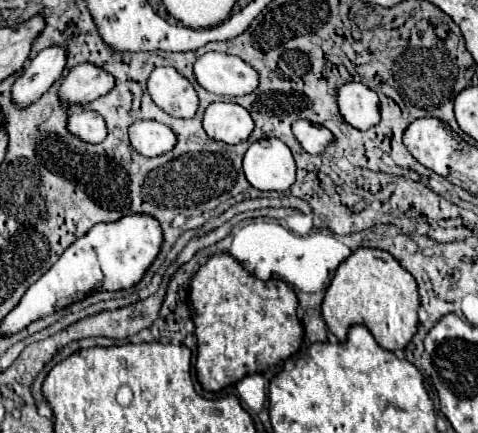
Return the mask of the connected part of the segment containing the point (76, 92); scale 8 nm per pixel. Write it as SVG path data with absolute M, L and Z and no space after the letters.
M85 62L69 70L61 84L61 98L65 98L65 102L71 106L87 104L99 96L105 96L109 90L113 90L113 86L115 78L109 72L105 72L101 66Z

